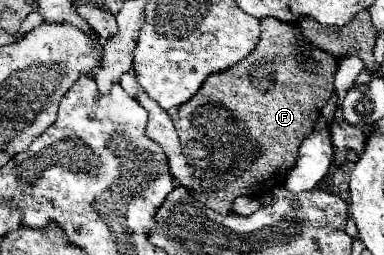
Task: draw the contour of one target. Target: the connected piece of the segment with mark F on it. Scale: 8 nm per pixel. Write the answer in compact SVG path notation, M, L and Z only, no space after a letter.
M274 17L260 19L260 41L254 51L232 69L214 73L206 77L202 89L180 105L174 117L174 127L178 131L182 151L194 169L194 185L190 191L192 199L214 209L216 213L230 213L232 203L240 195L260 199L274 187L282 187L286 173L296 165L298 149L302 141L310 135L316 121L322 115L324 105L334 93L334 73L336 59L310 45L310 53L318 61L318 73L306 73L298 61L294 61L294 29Z

